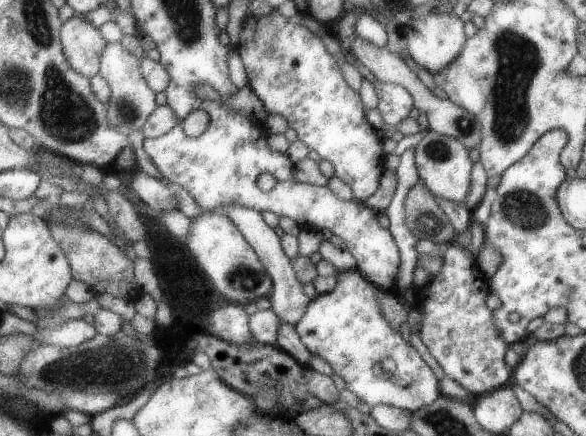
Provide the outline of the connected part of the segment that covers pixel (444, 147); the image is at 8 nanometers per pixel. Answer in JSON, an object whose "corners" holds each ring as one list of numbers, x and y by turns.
{"corners":[[427,130,414,148,414,164,419,179,435,198,464,205,472,162,467,156,467,148,459,140]]}

